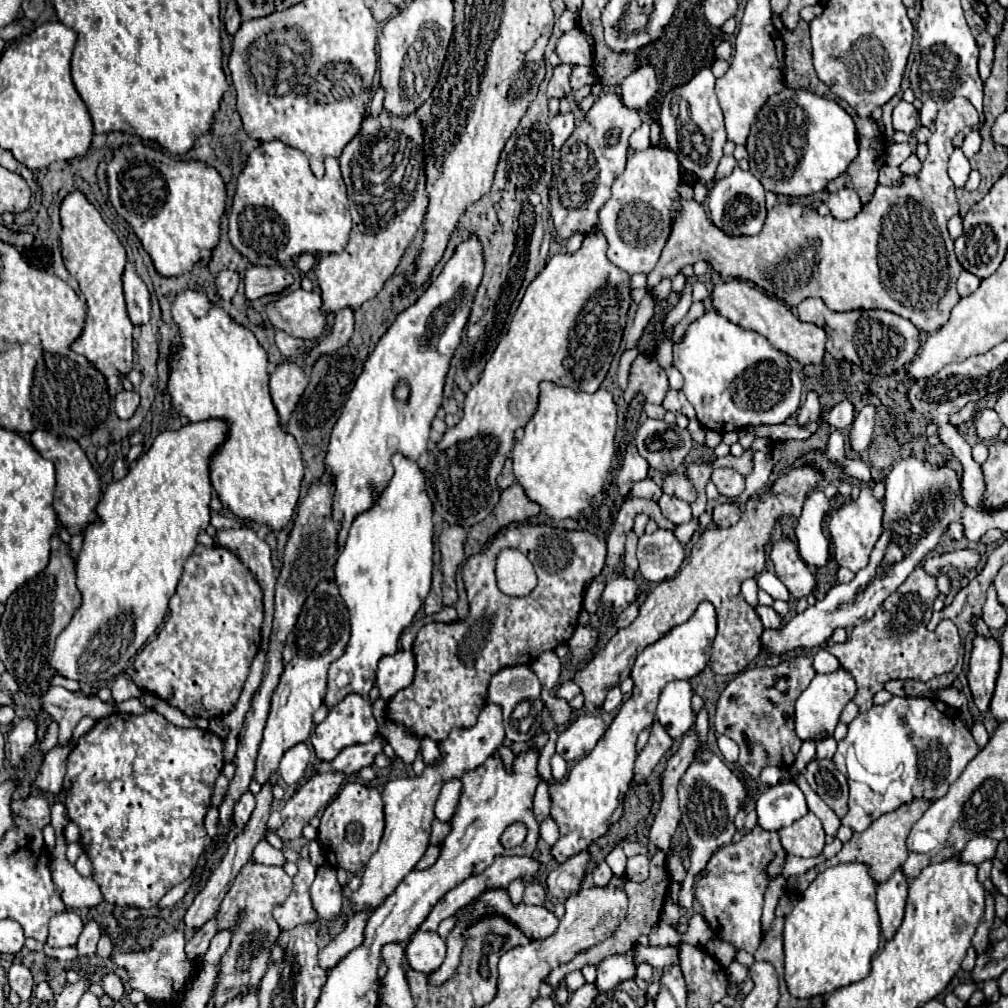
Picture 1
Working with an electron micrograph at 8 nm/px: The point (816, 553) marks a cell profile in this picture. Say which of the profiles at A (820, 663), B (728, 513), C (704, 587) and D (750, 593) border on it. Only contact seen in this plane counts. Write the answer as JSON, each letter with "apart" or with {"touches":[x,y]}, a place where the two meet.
{"A":"apart","B":"apart","C":{"touches":[805,498]},"D":"apart"}

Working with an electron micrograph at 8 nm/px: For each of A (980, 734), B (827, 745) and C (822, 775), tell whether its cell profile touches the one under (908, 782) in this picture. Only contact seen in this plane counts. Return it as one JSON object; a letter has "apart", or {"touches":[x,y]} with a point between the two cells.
{"A":{"touches":[974,739]},"B":{"touches":[835,751]},"C":{"touches":[848,799]}}

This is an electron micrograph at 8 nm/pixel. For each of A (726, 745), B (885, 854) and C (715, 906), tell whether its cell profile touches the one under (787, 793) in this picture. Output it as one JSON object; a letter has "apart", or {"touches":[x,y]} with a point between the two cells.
{"A":"apart","B":"apart","C":{"touches":[766,829]}}

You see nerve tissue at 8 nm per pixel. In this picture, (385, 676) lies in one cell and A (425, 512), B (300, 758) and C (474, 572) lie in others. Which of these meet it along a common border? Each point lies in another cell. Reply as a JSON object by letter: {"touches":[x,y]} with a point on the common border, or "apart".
{"A":{"touches":[379,662]},"B":"apart","C":{"touches":[411,682]}}

